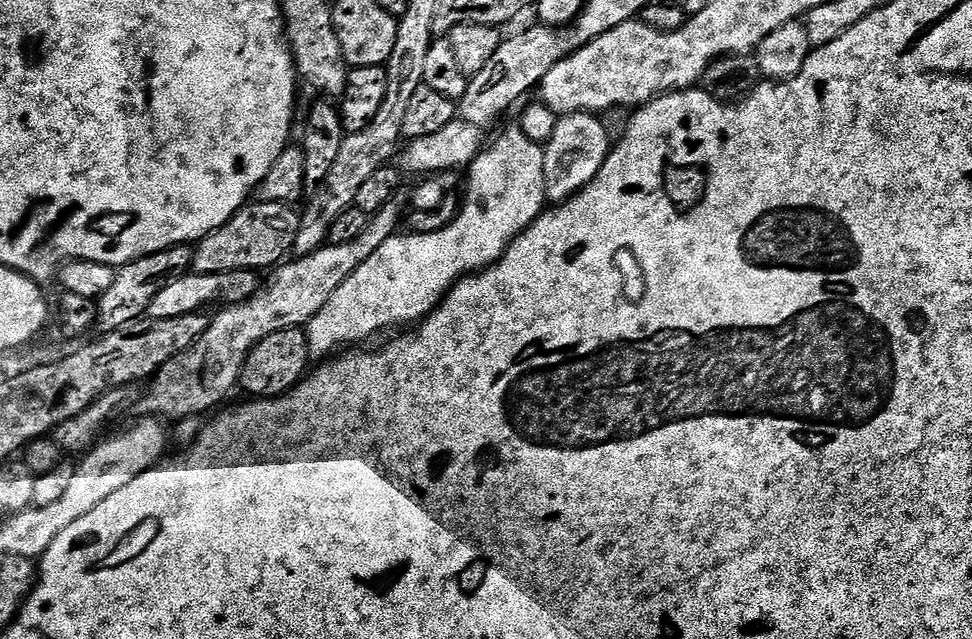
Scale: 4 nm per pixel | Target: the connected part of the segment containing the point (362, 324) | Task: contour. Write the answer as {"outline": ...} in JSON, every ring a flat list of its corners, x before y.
{"outline":[[519,126,508,128,492,145,479,152,466,169,468,185,462,191,460,212,457,213,442,230,434,230,434,234,397,234,391,236,334,294,330,294,330,302,310,318,306,326,308,334,308,350,311,359,323,361,349,346,360,346,363,340,384,332,387,328,404,330,409,326,419,325,444,299,445,294,464,276,474,272,482,272,494,262,504,257,507,250,533,222,545,211,548,195,546,194,546,174,544,173,544,150,536,144]]}

